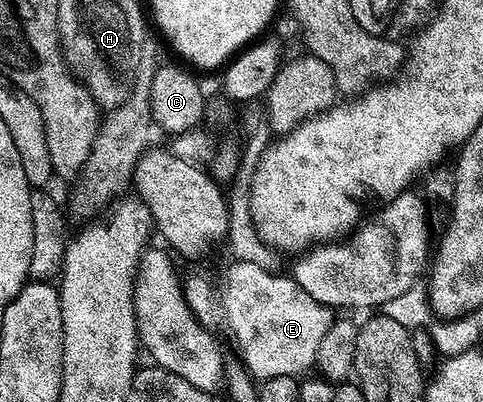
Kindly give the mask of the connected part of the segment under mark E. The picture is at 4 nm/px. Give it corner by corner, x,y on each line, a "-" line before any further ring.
236,261
232,265
220,283
220,291
204,275
196,275
184,283
184,296
197,321
213,332
224,330
236,342
240,350
238,359
253,380
263,381
287,375
303,376
303,371
315,364
322,339
334,322
333,308
314,301
314,297
310,297
310,293
306,293
306,289
299,287
287,274
271,275
266,268
259,267
259,262

